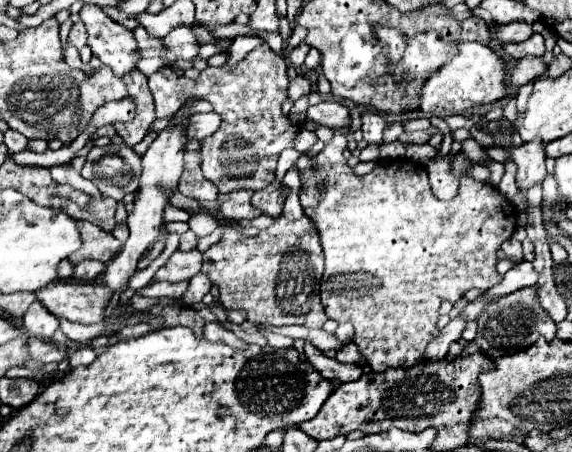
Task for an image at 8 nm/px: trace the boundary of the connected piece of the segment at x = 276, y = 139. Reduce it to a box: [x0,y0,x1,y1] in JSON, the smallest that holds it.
[149,43,297,193]

